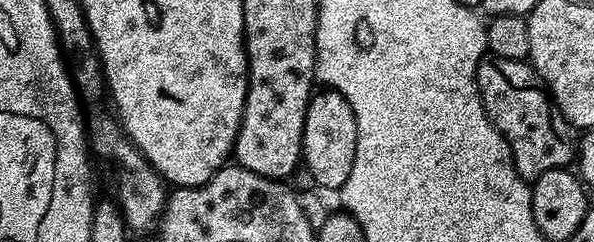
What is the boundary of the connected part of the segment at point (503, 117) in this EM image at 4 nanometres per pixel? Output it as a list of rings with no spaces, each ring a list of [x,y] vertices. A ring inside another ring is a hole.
[[[488,54],[480,59],[476,83],[484,111],[508,141],[514,164],[525,180],[534,180],[551,170],[563,170],[571,158],[573,161],[573,127],[560,115],[548,87],[531,64]]]

